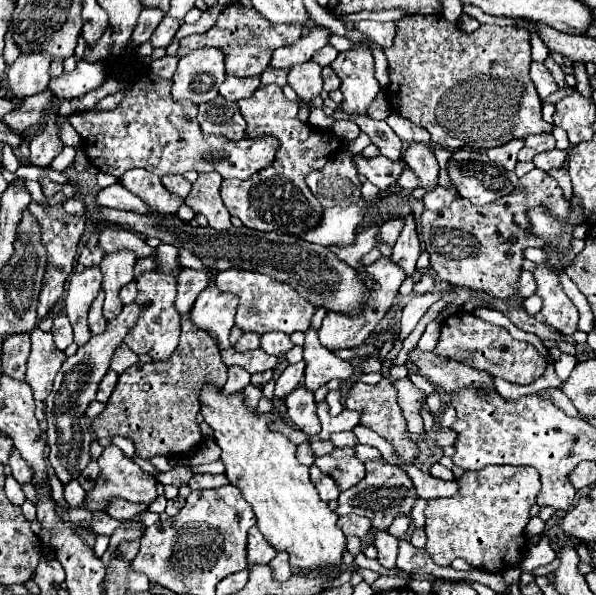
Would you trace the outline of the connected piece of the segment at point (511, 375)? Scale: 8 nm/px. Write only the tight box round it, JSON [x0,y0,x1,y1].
[434,310,546,384]

